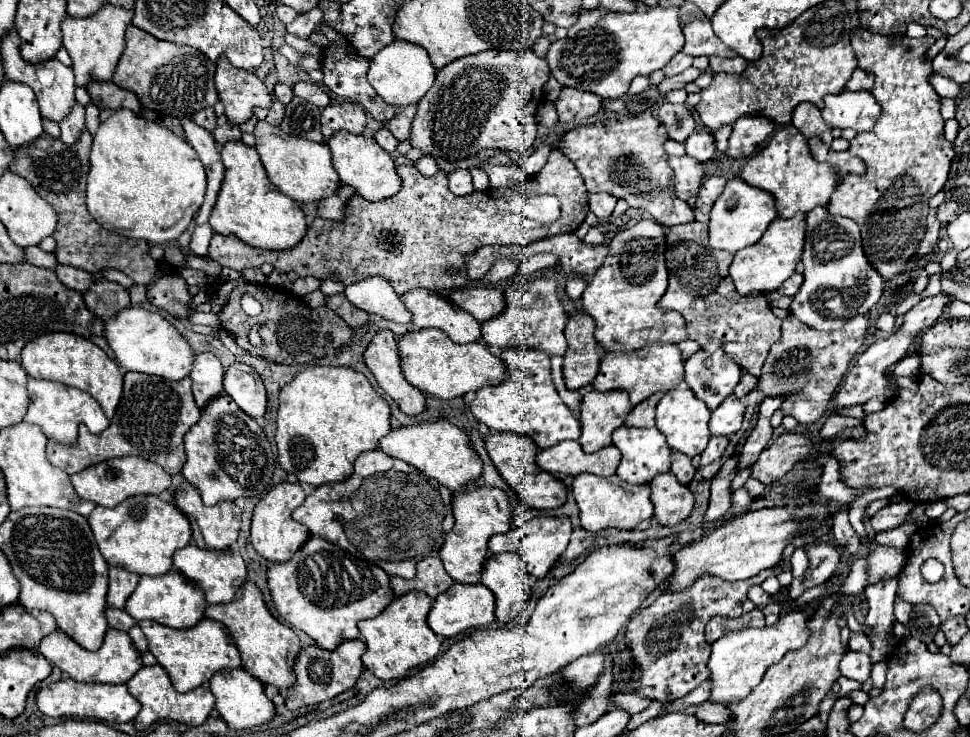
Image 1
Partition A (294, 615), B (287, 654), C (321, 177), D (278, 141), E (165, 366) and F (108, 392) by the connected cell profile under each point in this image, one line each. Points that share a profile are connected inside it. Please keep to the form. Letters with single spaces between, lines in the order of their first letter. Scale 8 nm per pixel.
A
B
C D
E
F

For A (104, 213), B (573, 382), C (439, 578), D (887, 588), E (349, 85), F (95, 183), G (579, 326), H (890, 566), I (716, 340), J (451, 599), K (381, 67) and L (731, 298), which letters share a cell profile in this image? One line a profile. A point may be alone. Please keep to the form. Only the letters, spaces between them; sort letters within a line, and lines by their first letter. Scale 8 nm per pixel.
A F
B G
C
D
E
H
I L
J
K

